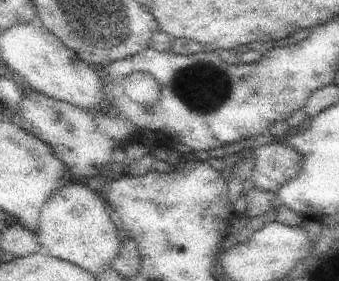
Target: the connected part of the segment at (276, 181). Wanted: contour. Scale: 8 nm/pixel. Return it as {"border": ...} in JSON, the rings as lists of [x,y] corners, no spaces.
{"border":[[[284,142],[267,143],[255,150],[252,149],[252,152],[256,155],[257,160],[252,176],[255,186],[275,193],[300,172],[303,163],[300,153]]]}

